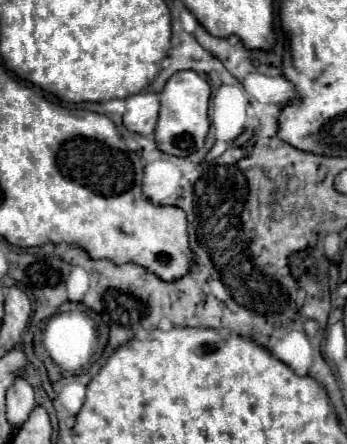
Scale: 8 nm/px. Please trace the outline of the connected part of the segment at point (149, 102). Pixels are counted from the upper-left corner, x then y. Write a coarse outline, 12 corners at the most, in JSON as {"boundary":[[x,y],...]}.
{"boundary":[[158,94],[128,96],[124,126],[152,136]]}

